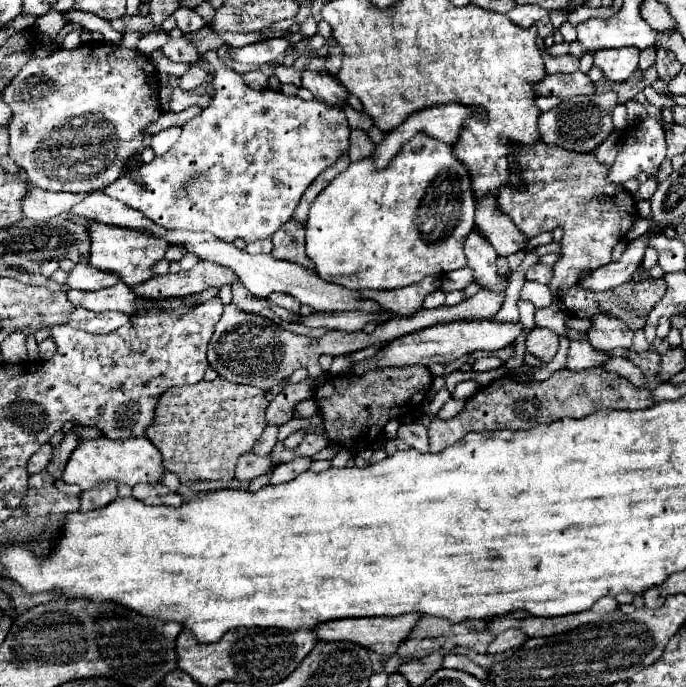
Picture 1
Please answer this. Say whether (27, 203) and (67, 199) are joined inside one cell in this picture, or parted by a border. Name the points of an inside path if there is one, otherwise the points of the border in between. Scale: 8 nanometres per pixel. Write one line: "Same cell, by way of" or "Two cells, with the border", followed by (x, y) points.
Same cell, by way of (58, 206)

